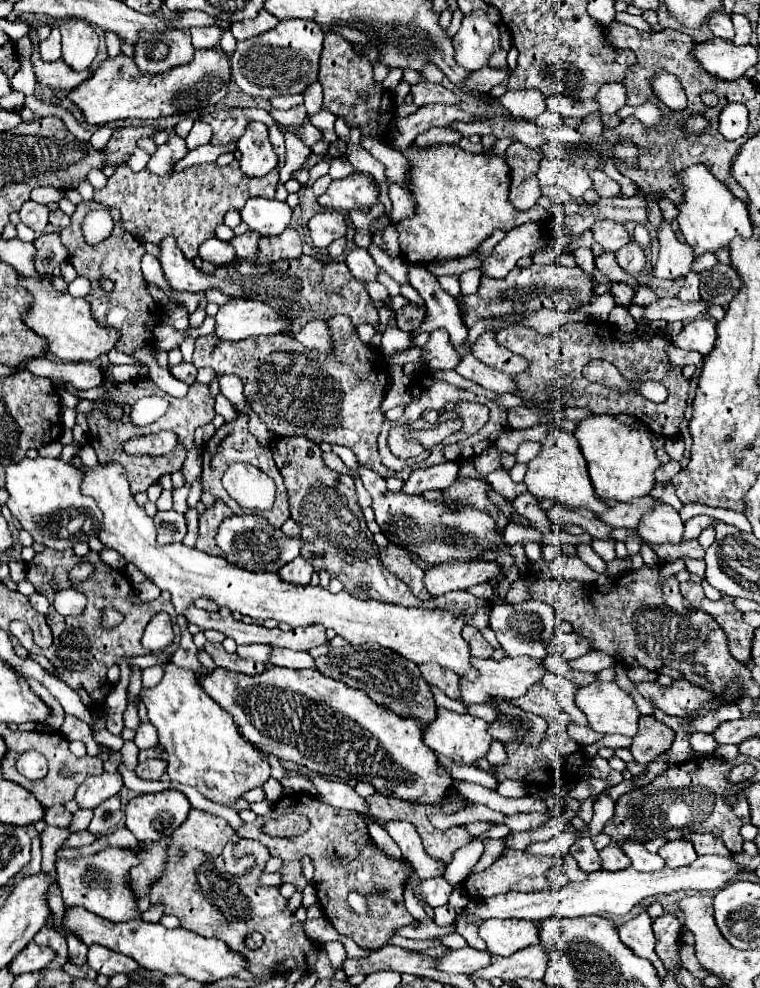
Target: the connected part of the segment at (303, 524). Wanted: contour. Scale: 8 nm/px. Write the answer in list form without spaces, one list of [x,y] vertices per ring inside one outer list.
[[[302,436],[278,438],[274,442],[274,460],[284,476],[284,484],[290,494],[290,512],[296,524],[300,524],[302,538],[302,558],[312,564],[314,572],[328,570],[330,578],[338,578],[344,588],[358,600],[380,600],[388,604],[398,604],[406,608],[426,608],[426,610],[448,610],[466,618],[466,624],[474,628],[488,628],[492,602],[480,600],[470,592],[450,592],[422,602],[414,598],[406,582],[390,574],[380,562],[380,550],[374,542],[372,532],[366,526],[362,508],[358,506],[358,494],[354,480],[346,474],[338,474],[324,464],[322,450],[316,442]]]

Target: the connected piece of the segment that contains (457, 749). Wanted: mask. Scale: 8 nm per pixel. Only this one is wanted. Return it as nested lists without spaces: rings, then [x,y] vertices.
[[[446,708],[438,710],[438,718],[424,730],[424,744],[434,750],[436,754],[448,756],[454,762],[462,762],[468,766],[476,766],[480,758],[486,758],[490,744],[492,744],[492,736],[488,736],[488,722],[470,714],[456,714],[450,712]]]

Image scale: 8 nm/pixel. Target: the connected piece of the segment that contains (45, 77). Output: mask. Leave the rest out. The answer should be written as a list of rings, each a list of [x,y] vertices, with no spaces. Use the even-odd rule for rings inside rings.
[[[32,54],[32,64],[34,64],[34,72],[36,78],[42,84],[54,86],[54,88],[76,88],[78,84],[82,84],[86,78],[90,78],[88,74],[92,72],[88,70],[70,70],[70,66],[66,66],[66,62],[56,60],[56,62],[44,62],[40,60],[38,54]]]

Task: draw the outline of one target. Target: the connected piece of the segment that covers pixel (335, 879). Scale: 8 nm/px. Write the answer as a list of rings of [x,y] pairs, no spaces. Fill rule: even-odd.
[[[294,792],[290,796],[284,796],[274,806],[274,814],[260,816],[252,824],[244,824],[236,830],[236,838],[252,838],[264,844],[272,856],[280,856],[284,860],[282,866],[282,882],[296,885],[297,891],[303,891],[306,886],[300,886],[301,875],[299,875],[300,858],[310,856],[314,862],[314,878],[316,878],[316,890],[318,900],[324,910],[324,916],[332,922],[332,926],[352,938],[360,948],[378,950],[386,944],[390,944],[390,938],[396,934],[402,926],[412,926],[414,918],[404,906],[404,886],[408,880],[408,868],[400,860],[390,860],[376,844],[368,842],[368,830],[362,818],[354,810],[342,810],[328,806],[320,802],[312,794]],[[282,814],[304,814],[310,820],[310,828],[304,834],[290,836],[290,838],[272,838],[262,832],[262,826],[270,818],[278,818]],[[350,890],[368,892],[370,896],[370,912],[366,916],[358,916],[350,904],[346,902],[346,896]]]

